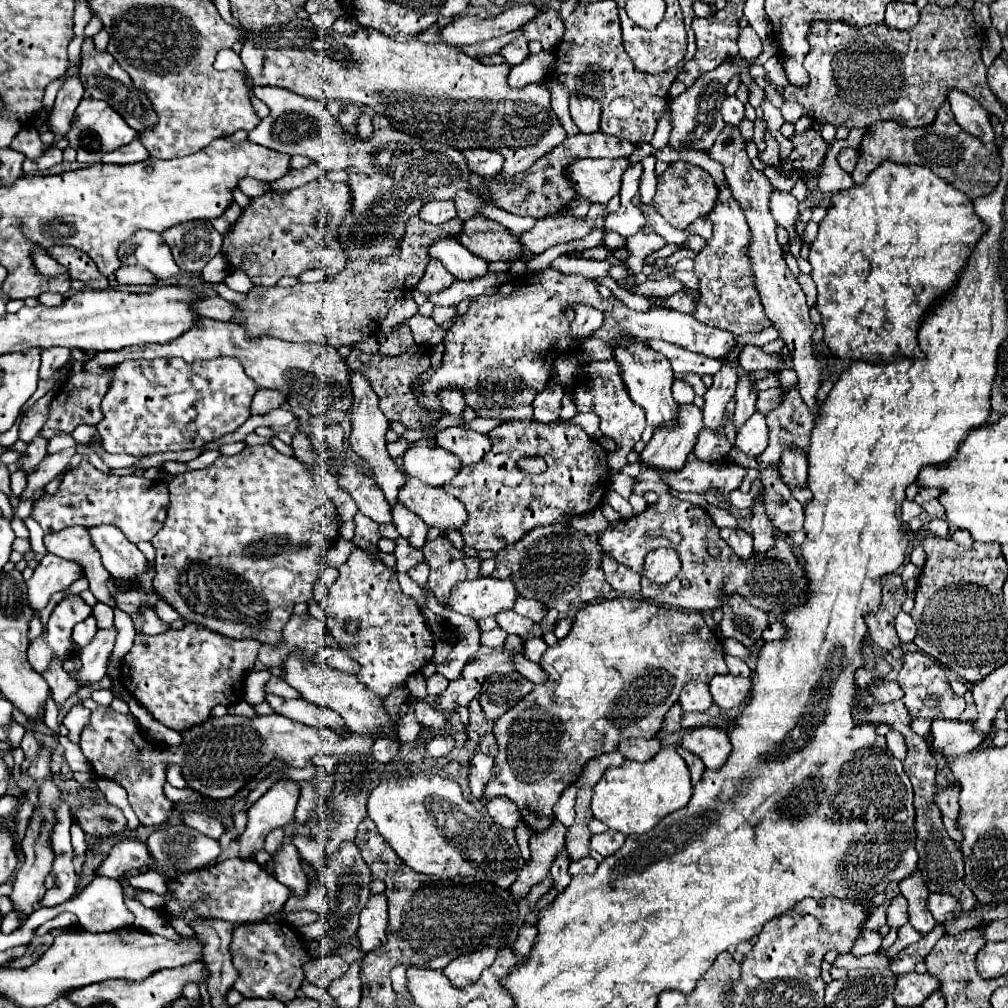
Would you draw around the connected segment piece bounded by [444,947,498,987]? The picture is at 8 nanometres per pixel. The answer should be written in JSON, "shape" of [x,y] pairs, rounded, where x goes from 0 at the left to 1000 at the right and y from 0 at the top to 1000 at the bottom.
{"shape":[[[480,939],[480,943],[470,943],[468,947],[458,947],[440,959],[440,967],[450,979],[462,979],[470,975],[476,965],[488,957],[494,939]]]}

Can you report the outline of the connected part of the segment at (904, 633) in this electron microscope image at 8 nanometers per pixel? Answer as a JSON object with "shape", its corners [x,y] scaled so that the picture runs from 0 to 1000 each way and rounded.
{"shape":[[[893,606],[891,612],[889,612],[889,626],[891,626],[891,632],[893,632],[895,638],[903,638],[907,634],[907,630],[909,630],[907,614],[901,608]]]}

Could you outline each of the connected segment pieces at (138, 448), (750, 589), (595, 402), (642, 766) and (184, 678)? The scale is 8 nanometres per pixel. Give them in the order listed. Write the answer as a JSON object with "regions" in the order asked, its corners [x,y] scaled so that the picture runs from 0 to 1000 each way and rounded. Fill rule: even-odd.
{"regions":[[[[214,354],[198,360],[179,360],[179,356],[121,358],[111,366],[107,390],[99,400],[103,416],[97,420],[97,430],[107,449],[145,451],[194,445],[238,424],[248,414],[248,400],[254,388],[256,384],[250,376],[246,376],[240,360],[230,354]]],[[[639,463],[639,467],[633,473],[631,485],[627,483],[627,487],[631,491],[651,487],[655,495],[643,501],[643,505],[639,505],[635,511],[607,519],[601,527],[593,531],[593,539],[603,551],[607,551],[613,559],[625,563],[627,566],[637,568],[639,553],[647,545],[657,541],[657,533],[645,533],[643,531],[645,527],[659,525],[659,527],[671,527],[677,531],[675,541],[671,541],[671,549],[677,557],[675,568],[665,578],[659,578],[659,580],[647,578],[645,574],[637,574],[637,586],[635,586],[637,592],[649,594],[651,598],[657,598],[657,600],[669,600],[683,606],[698,608],[698,606],[714,604],[724,594],[724,590],[736,590],[740,596],[744,596],[744,600],[762,608],[764,612],[776,612],[776,608],[786,606],[800,596],[804,588],[802,572],[798,568],[798,561],[786,549],[786,543],[780,537],[780,531],[770,531],[770,539],[766,545],[758,549],[746,549],[746,553],[736,555],[718,537],[714,537],[714,531],[712,531],[714,525],[710,523],[706,513],[700,509],[700,505],[669,493],[665,489],[665,483],[655,475],[655,471],[647,463]],[[704,539],[710,539],[714,543],[712,553],[702,551]],[[677,574],[685,576],[683,584],[675,580]]],[[[605,356],[605,358],[591,358],[591,360],[577,362],[572,380],[570,377],[568,382],[568,398],[573,409],[591,410],[595,414],[595,428],[601,434],[611,436],[613,445],[603,450],[603,464],[606,470],[615,469],[615,465],[623,459],[621,451],[627,447],[629,439],[635,436],[641,424],[641,414],[639,414],[639,406],[625,396],[623,386],[617,380],[615,366],[611,364],[611,358]]],[[[659,741],[645,755],[619,755],[615,761],[603,761],[587,781],[587,807],[605,822],[625,826],[645,824],[657,811],[677,803],[687,791],[685,765],[669,741]]],[[[185,618],[183,624],[177,624],[177,626],[167,624],[165,628],[159,628],[159,630],[135,628],[133,642],[121,654],[119,678],[123,686],[127,686],[141,701],[145,701],[155,715],[159,715],[167,723],[181,725],[181,723],[198,719],[206,711],[210,711],[210,701],[214,699],[226,701],[240,695],[242,672],[246,670],[246,666],[252,664],[252,658],[256,654],[256,644],[258,644],[256,636],[222,634],[222,630],[214,630],[194,618]]]]}

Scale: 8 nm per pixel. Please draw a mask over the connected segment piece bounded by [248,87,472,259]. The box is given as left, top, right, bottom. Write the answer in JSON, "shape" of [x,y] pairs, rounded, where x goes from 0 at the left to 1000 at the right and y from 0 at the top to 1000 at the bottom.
{"shape":[[[252,86],[250,92],[268,108],[268,112],[246,130],[248,140],[286,154],[308,156],[323,170],[345,170],[351,205],[337,225],[337,243],[343,247],[347,257],[389,253],[395,243],[391,237],[401,231],[405,215],[415,213],[419,205],[415,199],[425,201],[429,197],[450,197],[454,189],[466,186],[468,172],[462,158],[446,144],[405,136],[393,128],[373,130],[369,140],[349,140],[319,100],[278,86]]]}

